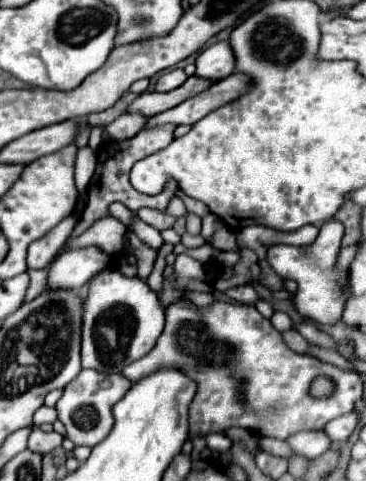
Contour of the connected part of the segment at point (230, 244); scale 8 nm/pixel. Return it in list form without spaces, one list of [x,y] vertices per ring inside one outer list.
[[[220,228],[220,230],[212,236],[210,244],[212,244],[216,250],[220,250],[220,252],[236,252],[236,250],[238,250],[236,236],[234,236],[234,232],[228,230],[228,228]]]

